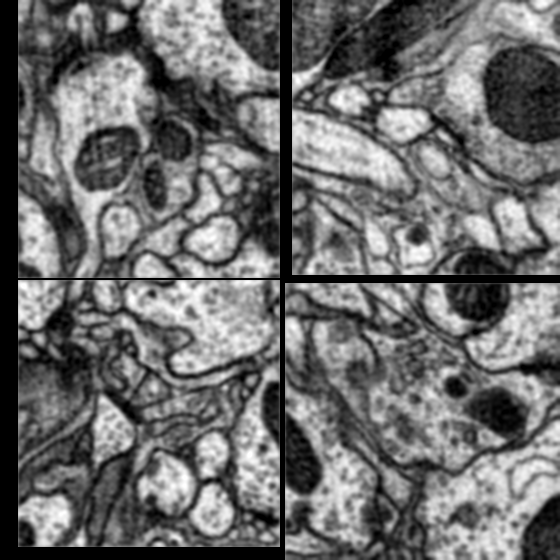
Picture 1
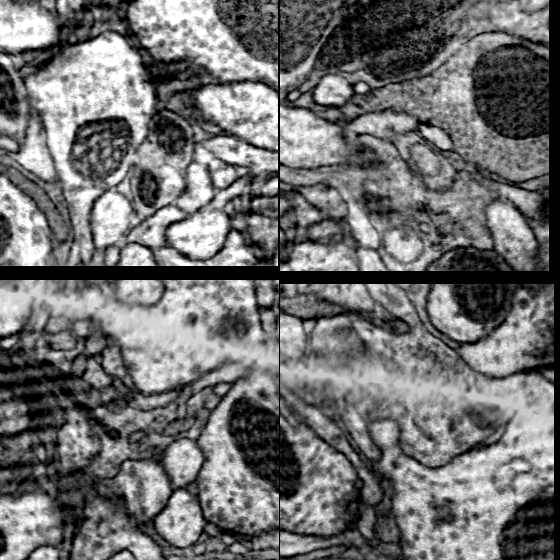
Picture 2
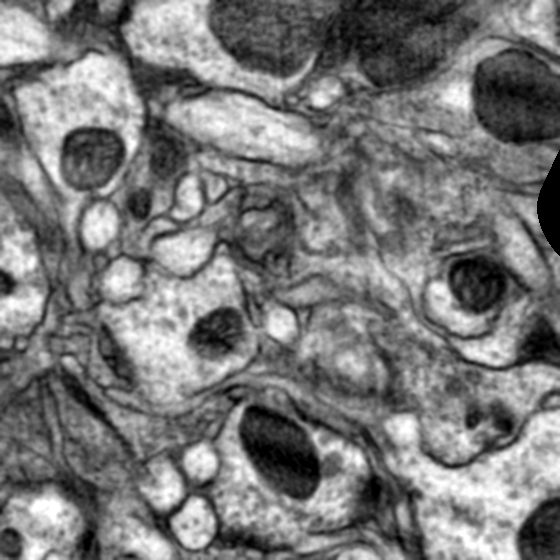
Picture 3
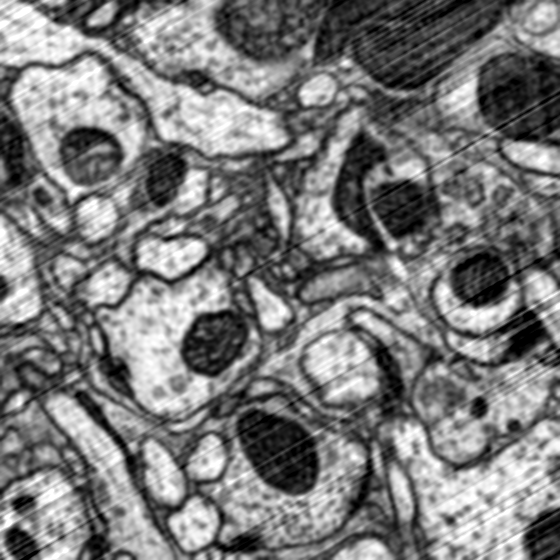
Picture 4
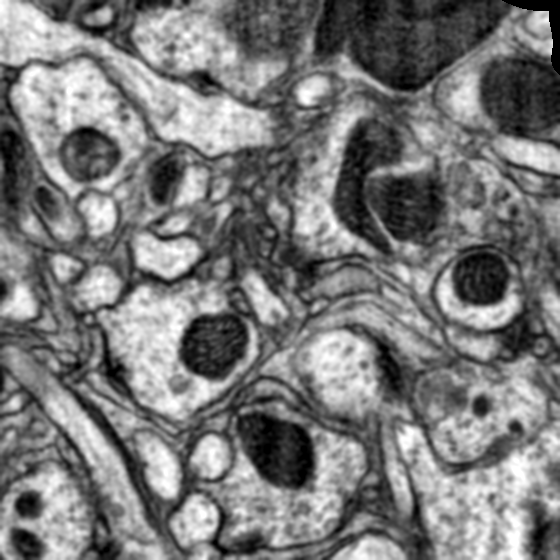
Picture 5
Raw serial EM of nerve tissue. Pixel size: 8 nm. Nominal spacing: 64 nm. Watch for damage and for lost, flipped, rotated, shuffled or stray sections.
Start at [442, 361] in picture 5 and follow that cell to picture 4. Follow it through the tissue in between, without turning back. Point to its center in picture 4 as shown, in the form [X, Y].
[411, 358]

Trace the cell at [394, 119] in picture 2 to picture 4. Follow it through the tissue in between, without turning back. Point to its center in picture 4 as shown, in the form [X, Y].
[304, 144]

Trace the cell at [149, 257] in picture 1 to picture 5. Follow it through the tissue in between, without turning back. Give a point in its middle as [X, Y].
[98, 287]

